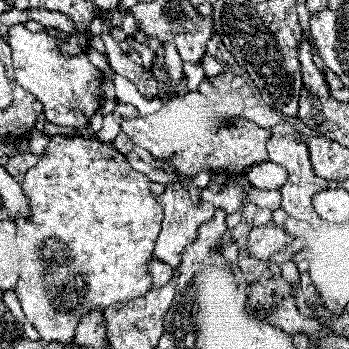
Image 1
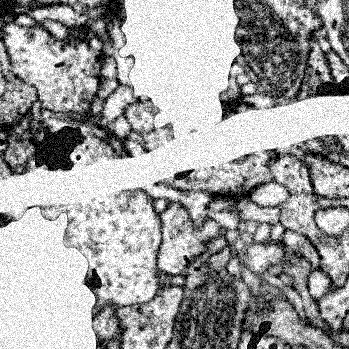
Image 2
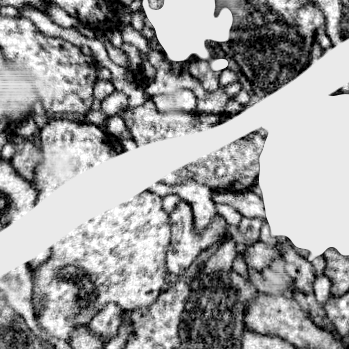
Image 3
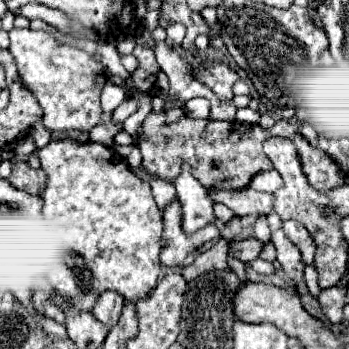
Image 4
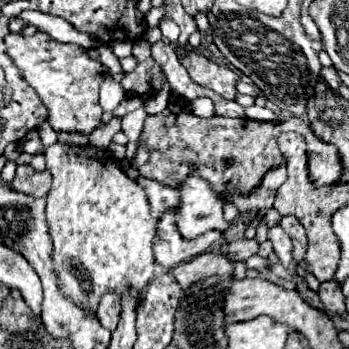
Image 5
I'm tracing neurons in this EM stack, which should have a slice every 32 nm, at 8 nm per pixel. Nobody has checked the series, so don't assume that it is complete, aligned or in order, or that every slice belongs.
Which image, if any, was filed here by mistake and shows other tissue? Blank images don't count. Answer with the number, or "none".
none

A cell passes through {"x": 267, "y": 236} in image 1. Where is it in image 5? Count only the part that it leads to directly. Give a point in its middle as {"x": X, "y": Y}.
{"x": 237, "y": 251}

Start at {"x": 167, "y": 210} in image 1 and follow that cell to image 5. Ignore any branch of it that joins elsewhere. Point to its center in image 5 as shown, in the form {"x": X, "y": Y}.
{"x": 174, "y": 249}

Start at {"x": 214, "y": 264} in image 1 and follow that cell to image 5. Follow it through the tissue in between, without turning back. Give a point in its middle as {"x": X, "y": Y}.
{"x": 199, "y": 323}

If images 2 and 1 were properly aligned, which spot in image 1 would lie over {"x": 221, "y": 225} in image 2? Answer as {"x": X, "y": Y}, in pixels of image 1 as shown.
{"x": 219, "y": 210}

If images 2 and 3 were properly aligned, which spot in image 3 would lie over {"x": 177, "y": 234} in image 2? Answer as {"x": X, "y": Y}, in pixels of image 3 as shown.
{"x": 184, "y": 228}

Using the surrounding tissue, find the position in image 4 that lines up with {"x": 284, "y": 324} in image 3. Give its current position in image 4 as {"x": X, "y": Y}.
{"x": 276, "y": 312}

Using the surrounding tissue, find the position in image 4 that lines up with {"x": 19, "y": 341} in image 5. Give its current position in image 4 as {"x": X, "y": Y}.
{"x": 2, "y": 322}

